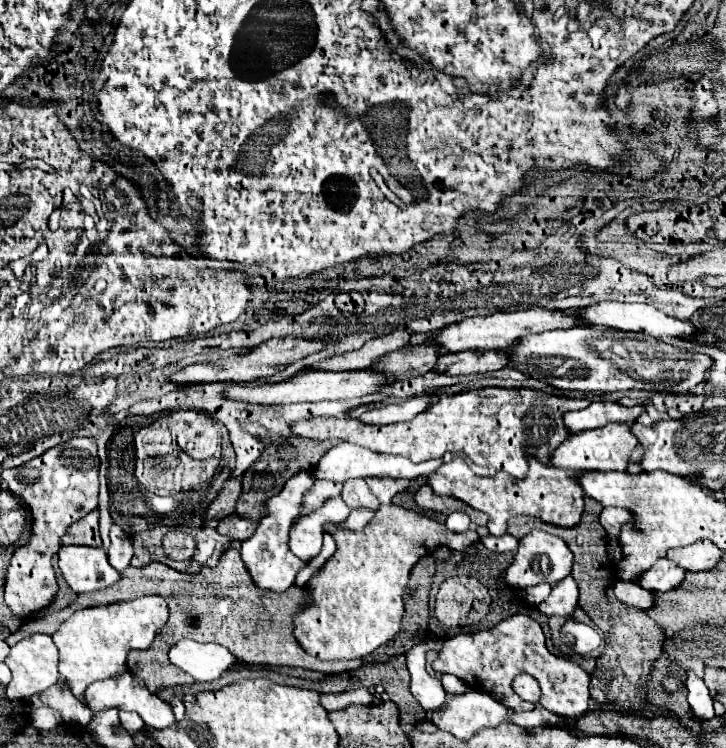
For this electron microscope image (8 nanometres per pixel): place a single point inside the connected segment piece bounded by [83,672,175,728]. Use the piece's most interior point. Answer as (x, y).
(128, 692)

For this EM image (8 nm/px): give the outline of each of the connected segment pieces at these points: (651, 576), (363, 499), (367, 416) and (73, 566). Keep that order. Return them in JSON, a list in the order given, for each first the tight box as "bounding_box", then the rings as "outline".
[{"bounding_box":[637,558,687,592],"outline":[[[661,558],[653,564],[653,568],[649,568],[649,572],[643,572],[637,582],[645,590],[667,592],[681,586],[681,582],[685,580],[685,572],[687,572],[685,568],[673,564],[667,558]]]},{"bounding_box":[341,478,379,510],"outline":[[[357,478],[357,480],[347,480],[341,492],[341,498],[355,508],[355,504],[371,504],[371,510],[379,508],[379,500],[373,496],[373,492],[369,490],[369,486],[365,484],[365,480]]]},{"bounding_box":[361,396,427,424],"outline":[[[419,396],[419,398],[407,398],[401,402],[393,402],[381,408],[369,408],[365,412],[361,412],[361,420],[365,424],[393,424],[393,422],[403,422],[403,420],[411,420],[413,416],[421,414],[427,410],[427,396]]]},{"bounding_box":[59,546,119,594],"outline":[[[61,546],[59,568],[75,594],[97,592],[119,582],[119,572],[109,564],[103,548]]]}]

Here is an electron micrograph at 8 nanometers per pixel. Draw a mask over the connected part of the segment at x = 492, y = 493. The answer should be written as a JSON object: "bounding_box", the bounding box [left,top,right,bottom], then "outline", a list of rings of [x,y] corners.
{"bounding_box":[427,424,637,536],"outline":[[[605,424],[595,430],[585,430],[563,440],[553,454],[549,456],[549,466],[543,466],[537,458],[527,456],[529,472],[525,478],[514,478],[506,472],[498,472],[493,476],[477,476],[461,456],[443,462],[437,470],[427,474],[427,482],[439,496],[455,496],[463,500],[475,510],[489,514],[489,532],[495,536],[505,534],[507,520],[511,516],[533,516],[543,522],[573,528],[579,524],[583,514],[583,498],[585,492],[581,484],[577,484],[577,476],[589,470],[599,472],[625,472],[627,460],[633,448],[637,446],[637,438],[629,432],[631,424]]]}

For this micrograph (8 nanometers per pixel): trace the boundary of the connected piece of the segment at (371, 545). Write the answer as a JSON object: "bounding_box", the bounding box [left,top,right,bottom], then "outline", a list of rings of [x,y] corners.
{"bounding_box":[295,504,479,660],"outline":[[[387,504],[363,530],[347,530],[339,524],[325,524],[337,540],[337,552],[325,562],[321,572],[309,580],[313,602],[295,620],[295,638],[311,656],[319,660],[353,660],[375,652],[397,632],[403,616],[403,592],[411,568],[437,546],[465,550],[479,540],[475,528],[451,532],[445,524],[427,514]]]}

